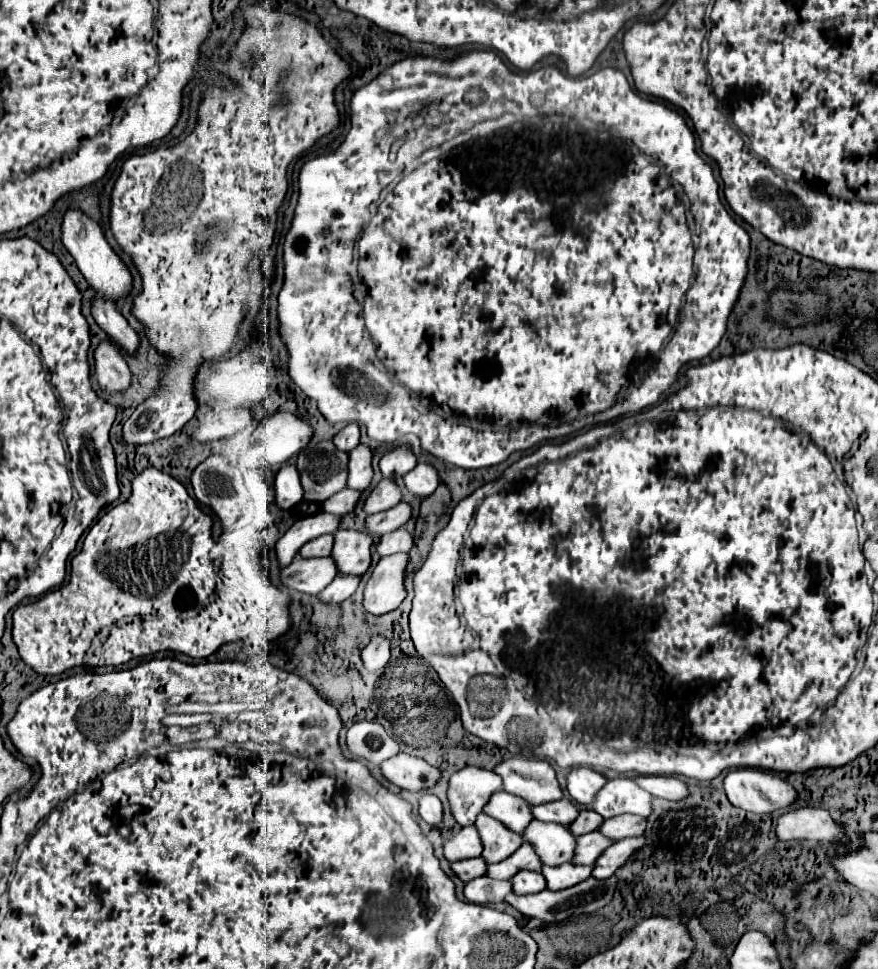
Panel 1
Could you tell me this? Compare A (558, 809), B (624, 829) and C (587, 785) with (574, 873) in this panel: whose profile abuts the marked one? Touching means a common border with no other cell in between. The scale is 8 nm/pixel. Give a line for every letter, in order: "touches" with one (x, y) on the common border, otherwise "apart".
A: apart
B: apart
C: apart

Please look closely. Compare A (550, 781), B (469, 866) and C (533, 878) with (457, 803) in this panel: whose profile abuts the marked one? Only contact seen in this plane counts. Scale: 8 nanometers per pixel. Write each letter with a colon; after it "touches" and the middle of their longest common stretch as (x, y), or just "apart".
A: touches (498, 776)
B: apart
C: apart

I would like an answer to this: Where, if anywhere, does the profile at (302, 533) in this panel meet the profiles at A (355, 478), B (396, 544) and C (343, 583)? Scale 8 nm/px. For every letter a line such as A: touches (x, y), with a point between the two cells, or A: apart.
A: apart
B: apart
C: apart

